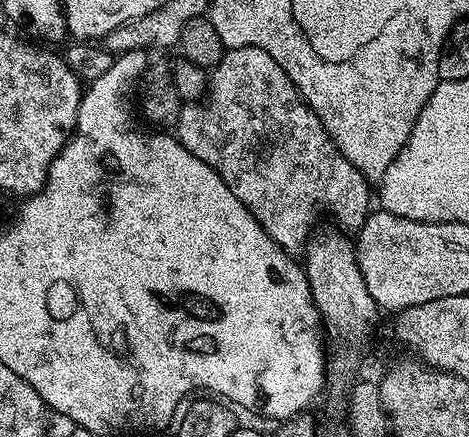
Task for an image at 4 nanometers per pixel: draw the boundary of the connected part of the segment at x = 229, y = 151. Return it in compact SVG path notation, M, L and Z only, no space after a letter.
M253 46L225 49L220 63L211 67L206 101L196 100L181 105L174 137L182 143L186 152L194 152L198 160L210 164L210 168L214 168L214 172L226 180L226 188L230 188L234 196L246 204L270 240L277 242L286 251L300 252L305 249L314 230L312 221L319 210L329 210L337 222L333 223L344 232L359 232L368 219L368 205L374 202L373 191L372 194L368 191L369 179L358 172L358 168L354 168L346 156L342 156L326 132L324 123L305 104L282 64L278 64L278 60L274 60L268 50Z

